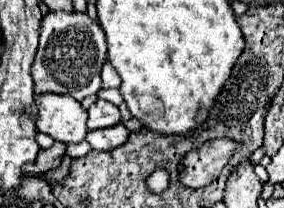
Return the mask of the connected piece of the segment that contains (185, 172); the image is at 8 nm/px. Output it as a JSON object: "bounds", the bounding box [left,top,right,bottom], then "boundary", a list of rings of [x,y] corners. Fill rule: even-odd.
{"bounds":[179,139,237,189],"boundary":[[[215,139],[203,143],[199,149],[189,151],[179,161],[179,181],[189,189],[209,185],[219,177],[235,147],[237,143],[231,139]]]}

